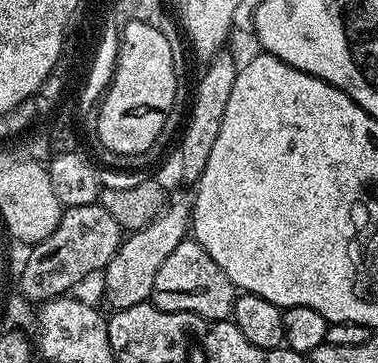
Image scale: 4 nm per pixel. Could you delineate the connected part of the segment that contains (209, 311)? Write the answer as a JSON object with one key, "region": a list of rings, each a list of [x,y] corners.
{"region":[[[188,237],[160,265],[150,302],[162,312],[192,312],[214,322],[227,320],[233,314],[237,296],[234,283],[220,269],[220,265],[208,256],[207,251],[198,242]]]}

